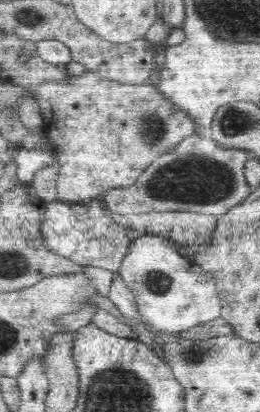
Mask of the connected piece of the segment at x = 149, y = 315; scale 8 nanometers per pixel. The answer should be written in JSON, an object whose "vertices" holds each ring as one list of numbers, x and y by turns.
{"vertices":[[155,234,137,236,118,273,135,295,143,324,152,331,180,333,193,326,213,320,221,314,221,299,213,275,195,262,187,262,172,240]]}

